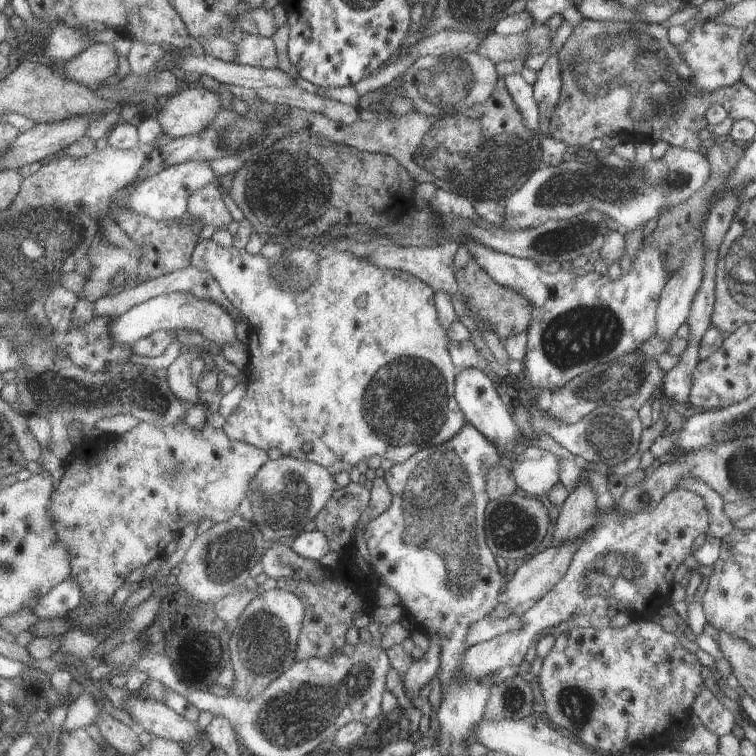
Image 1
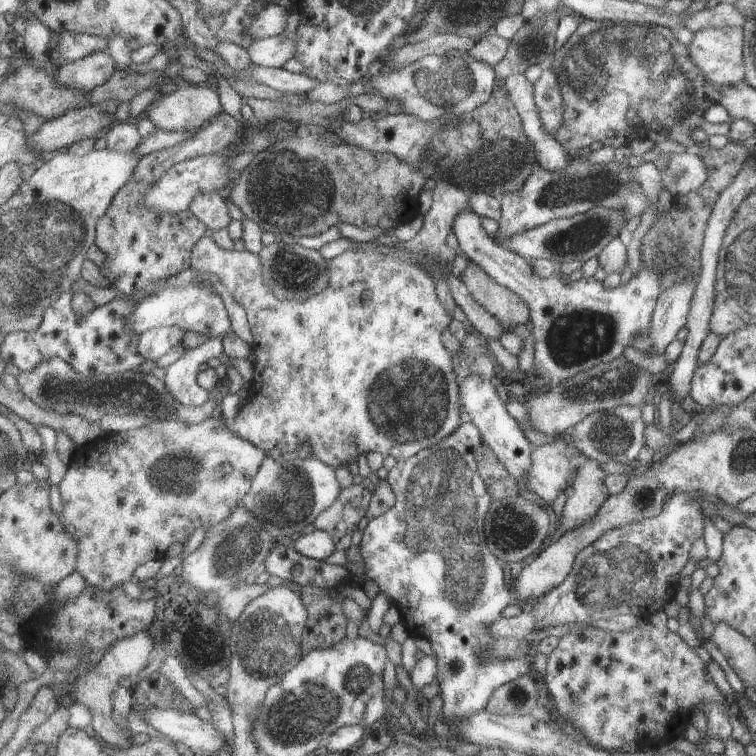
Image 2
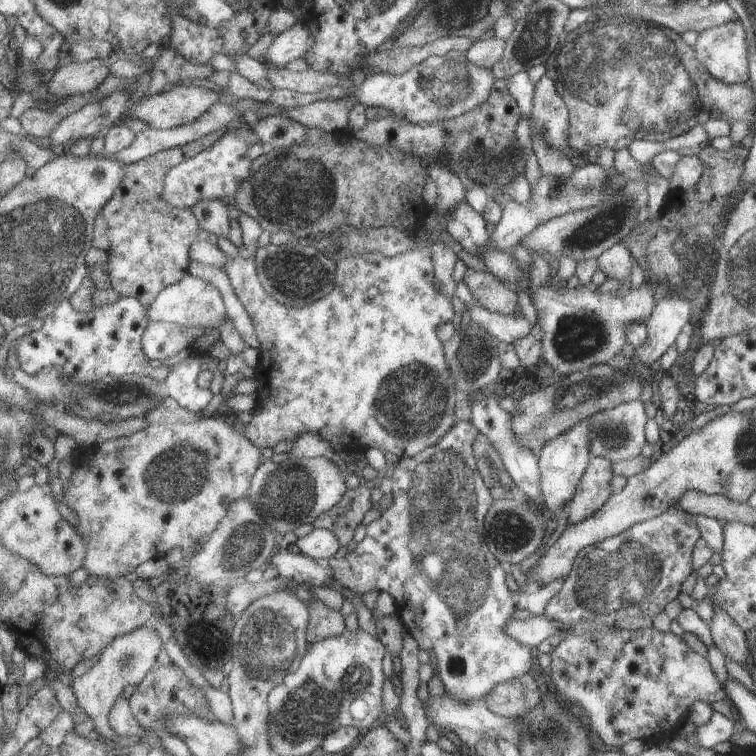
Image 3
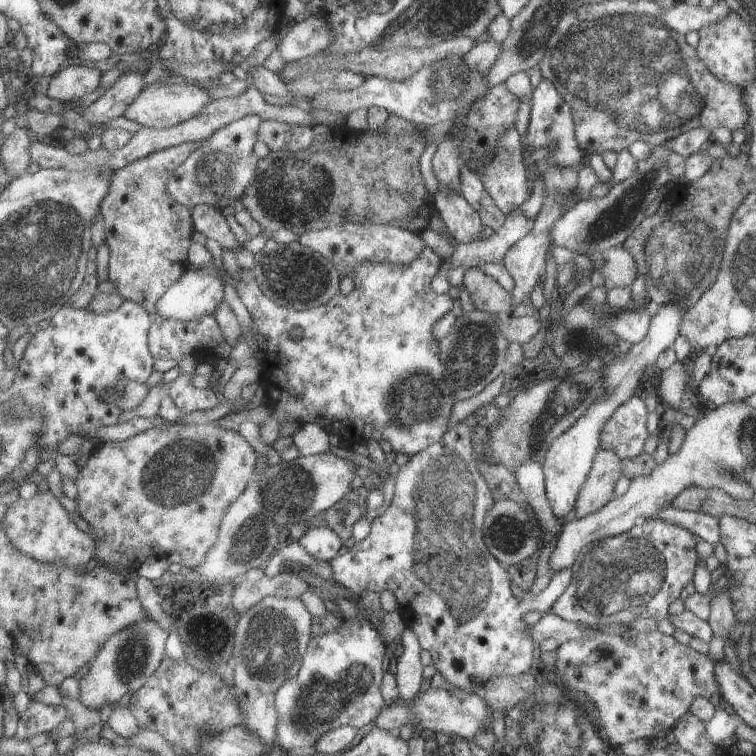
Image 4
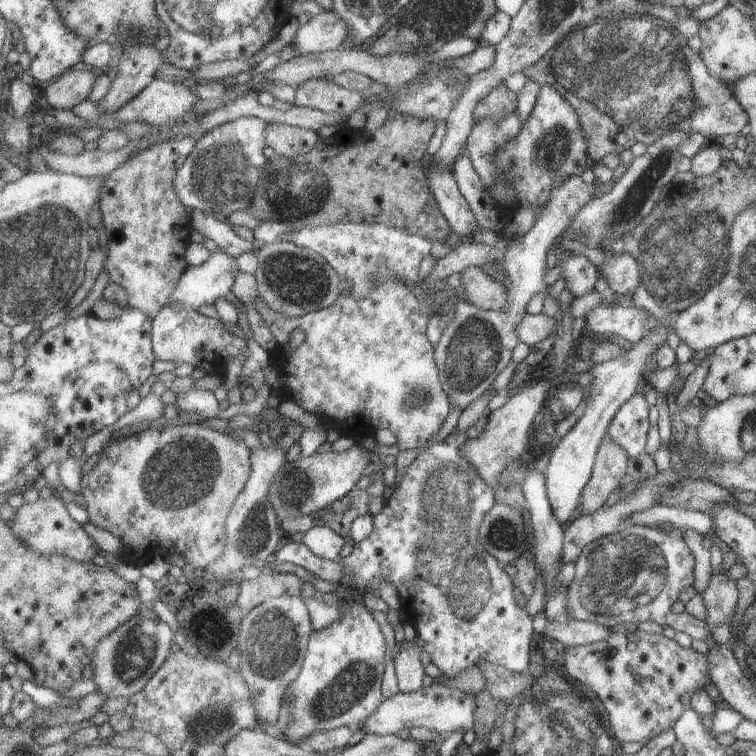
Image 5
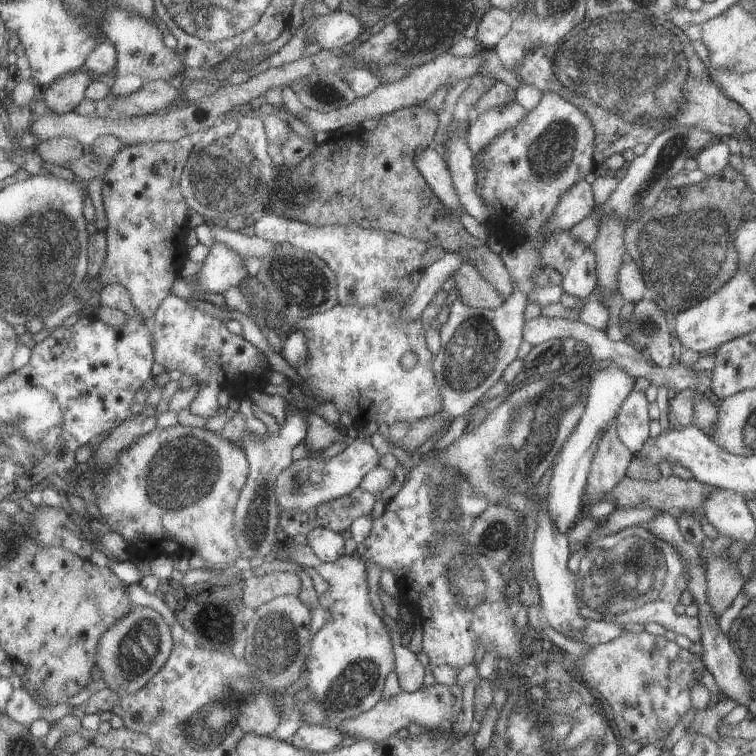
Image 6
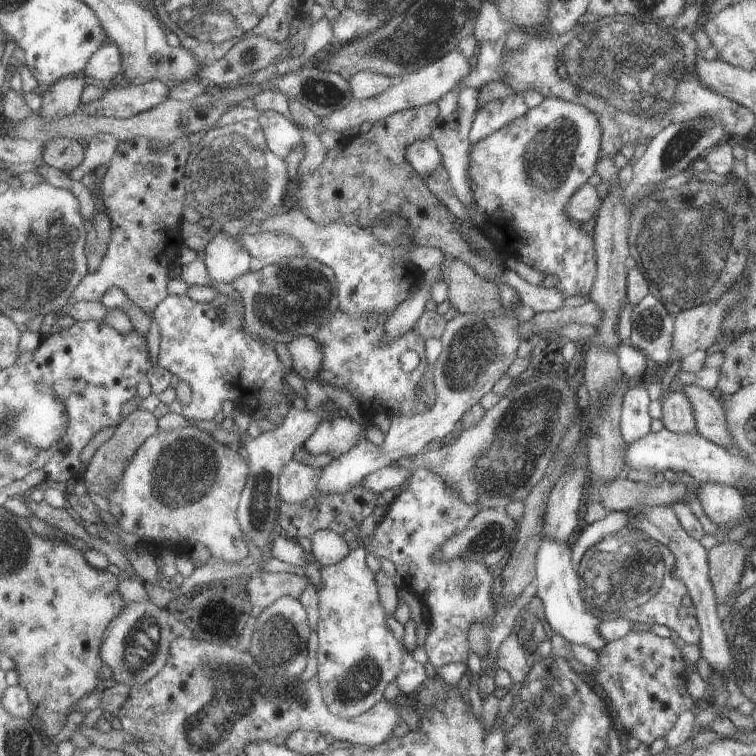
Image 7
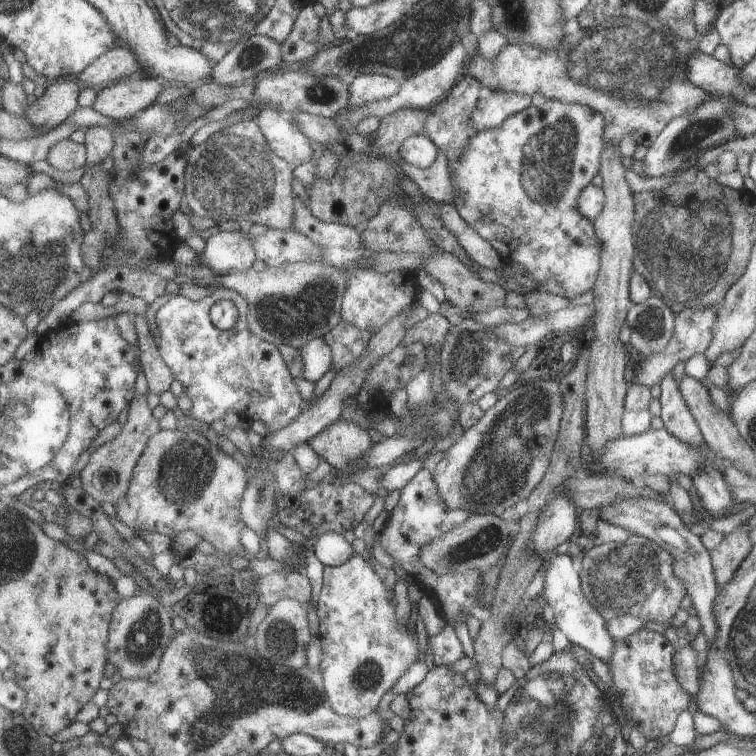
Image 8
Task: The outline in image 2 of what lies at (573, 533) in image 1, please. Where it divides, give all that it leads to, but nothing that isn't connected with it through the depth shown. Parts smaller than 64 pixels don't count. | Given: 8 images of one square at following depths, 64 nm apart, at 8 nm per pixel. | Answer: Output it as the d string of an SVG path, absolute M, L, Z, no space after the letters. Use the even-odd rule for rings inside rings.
M587 458L585 464L577 470L573 484L566 492L567 501L562 514L562 522L559 526L562 535L583 522L590 520L607 499L608 494L604 479L608 474L601 469L601 465L597 460Z

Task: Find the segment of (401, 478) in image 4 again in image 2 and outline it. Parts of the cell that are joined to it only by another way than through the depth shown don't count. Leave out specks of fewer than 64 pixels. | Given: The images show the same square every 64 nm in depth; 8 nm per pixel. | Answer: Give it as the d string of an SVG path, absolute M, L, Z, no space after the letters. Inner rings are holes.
M466 419L464 424L460 424L454 431L451 432L446 438L440 440L439 443L433 444L431 447L425 448L410 459L403 461L396 461L394 467L389 471L387 481L391 486L391 489L395 494L395 503L390 510L387 510L383 515L377 516L374 519L370 519L369 523L363 530L363 537L359 544L360 554L364 563L364 570L361 576L355 576L352 574L351 577L357 577L362 579L364 583L367 581L376 582L382 593L392 598L393 604L399 609L402 614L402 620L406 628L410 632L410 635L418 638L425 638L431 644L432 650L437 664L436 671L436 683L439 683L441 688L441 698L443 700L442 705L442 720L447 723L450 728L454 729L455 724L466 718L472 713L481 711L487 707L489 700L494 694L496 688L514 680L515 678L526 675L529 672L530 664L532 659L528 655L520 655L519 657L512 657L504 660L497 661L479 661L477 659L477 653L480 653L483 649L489 649L491 644L497 638L494 638L487 628L491 627L495 620L498 620L501 616L500 613L504 608L512 608L512 604L516 604L521 607L524 612L530 612L535 607L535 602L538 599L532 599L525 601L517 597L516 591L514 591L514 579L511 575L510 564L496 558L486 544L486 534L484 534L484 524L486 524L486 512L490 508L490 503L494 500L490 494L488 494L488 486L484 482L484 479L479 475L478 463L477 463L477 450L482 446L486 445L483 442L482 434L476 425Z

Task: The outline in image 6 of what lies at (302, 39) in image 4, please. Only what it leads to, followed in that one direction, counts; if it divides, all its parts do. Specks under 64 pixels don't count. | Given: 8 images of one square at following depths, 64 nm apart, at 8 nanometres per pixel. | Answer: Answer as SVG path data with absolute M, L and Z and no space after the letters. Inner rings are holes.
M339 10L316 18L305 31L305 40L314 38L314 42L318 42L321 50L346 49L361 39L364 30L357 16L351 12Z

